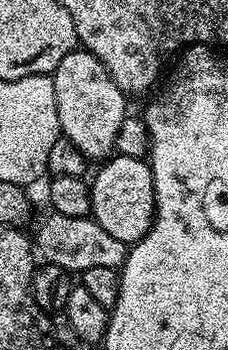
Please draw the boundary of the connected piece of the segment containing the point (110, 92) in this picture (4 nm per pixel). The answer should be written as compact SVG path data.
M77 47L70 55L66 55L66 59L58 63L55 73L51 74L51 79L54 83L54 95L58 99L58 123L62 136L70 139L70 143L74 143L74 147L78 147L78 151L82 151L86 158L107 158L116 148L118 127L122 127L122 119L126 115L124 109L126 95L120 90L118 83L114 83L103 63L83 47Z

